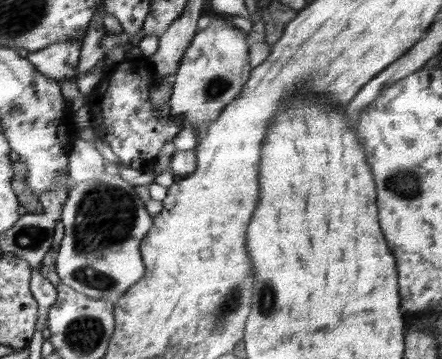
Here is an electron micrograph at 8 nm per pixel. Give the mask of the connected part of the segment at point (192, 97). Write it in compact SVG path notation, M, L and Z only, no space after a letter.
M222 16L220 18L214 17L204 30L200 30L198 34L194 35L189 48L179 61L176 74L174 74L176 81L168 100L168 115L174 118L184 116L188 121L188 125L200 134L206 130L208 125L212 125L214 121L217 121L217 118L224 112L226 105L241 94L242 88L245 88L245 84L248 82L248 76L252 76L250 74L250 70L252 70L250 66L252 64L248 64L248 48L250 48L250 44L246 42L247 33L236 28L231 20L232 18L222 18Z

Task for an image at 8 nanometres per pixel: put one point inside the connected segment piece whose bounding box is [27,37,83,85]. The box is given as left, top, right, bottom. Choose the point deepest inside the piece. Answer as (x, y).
(58, 61)

